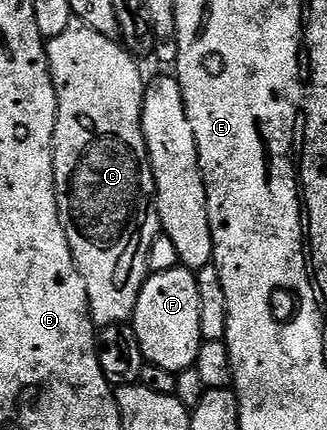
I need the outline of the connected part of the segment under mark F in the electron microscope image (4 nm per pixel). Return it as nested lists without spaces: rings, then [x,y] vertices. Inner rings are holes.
[[[177,266],[165,272],[153,271],[144,281],[130,323],[138,334],[138,342],[149,365],[177,374],[195,365],[200,347],[205,341],[196,277],[197,273],[193,269]]]

